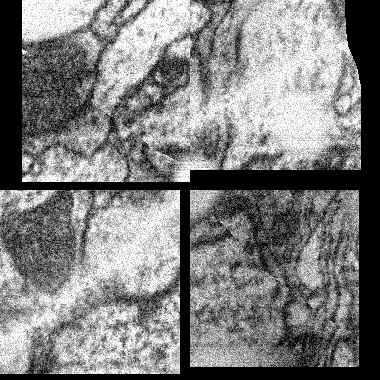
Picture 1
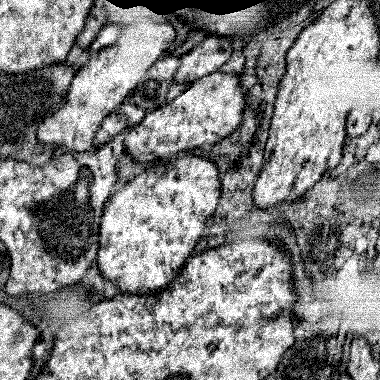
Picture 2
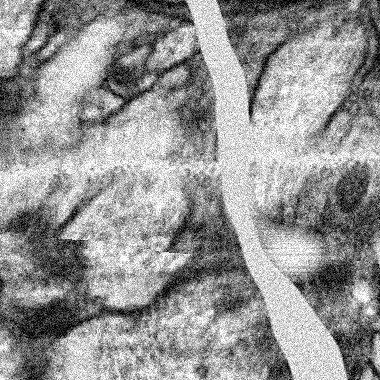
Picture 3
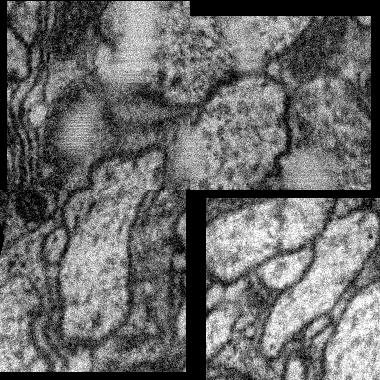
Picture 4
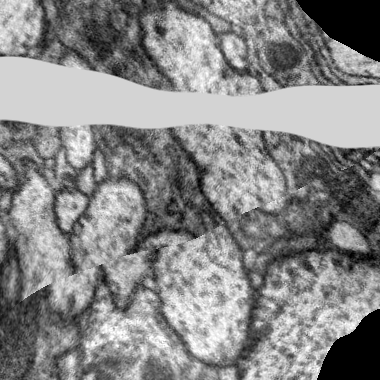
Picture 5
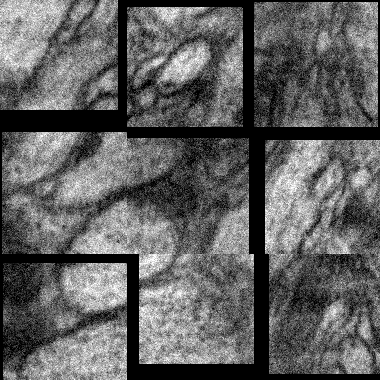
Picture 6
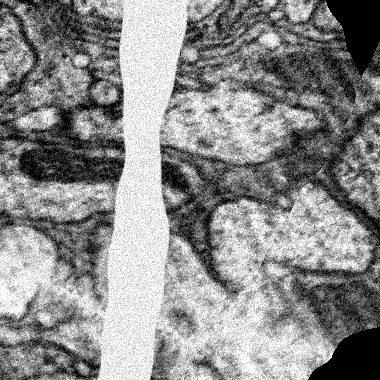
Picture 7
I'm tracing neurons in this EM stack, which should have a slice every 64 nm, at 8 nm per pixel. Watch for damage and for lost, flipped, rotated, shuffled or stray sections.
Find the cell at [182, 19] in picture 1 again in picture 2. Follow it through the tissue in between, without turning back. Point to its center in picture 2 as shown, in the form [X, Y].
[101, 86]

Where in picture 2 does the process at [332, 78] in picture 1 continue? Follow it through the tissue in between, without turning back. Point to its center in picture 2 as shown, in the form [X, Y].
[359, 121]

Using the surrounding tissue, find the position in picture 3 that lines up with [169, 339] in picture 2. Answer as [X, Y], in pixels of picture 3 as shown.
[155, 358]

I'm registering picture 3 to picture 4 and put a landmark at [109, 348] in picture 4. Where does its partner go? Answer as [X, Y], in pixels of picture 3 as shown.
[313, 22]

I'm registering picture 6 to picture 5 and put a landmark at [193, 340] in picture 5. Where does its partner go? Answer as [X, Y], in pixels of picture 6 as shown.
[75, 275]

